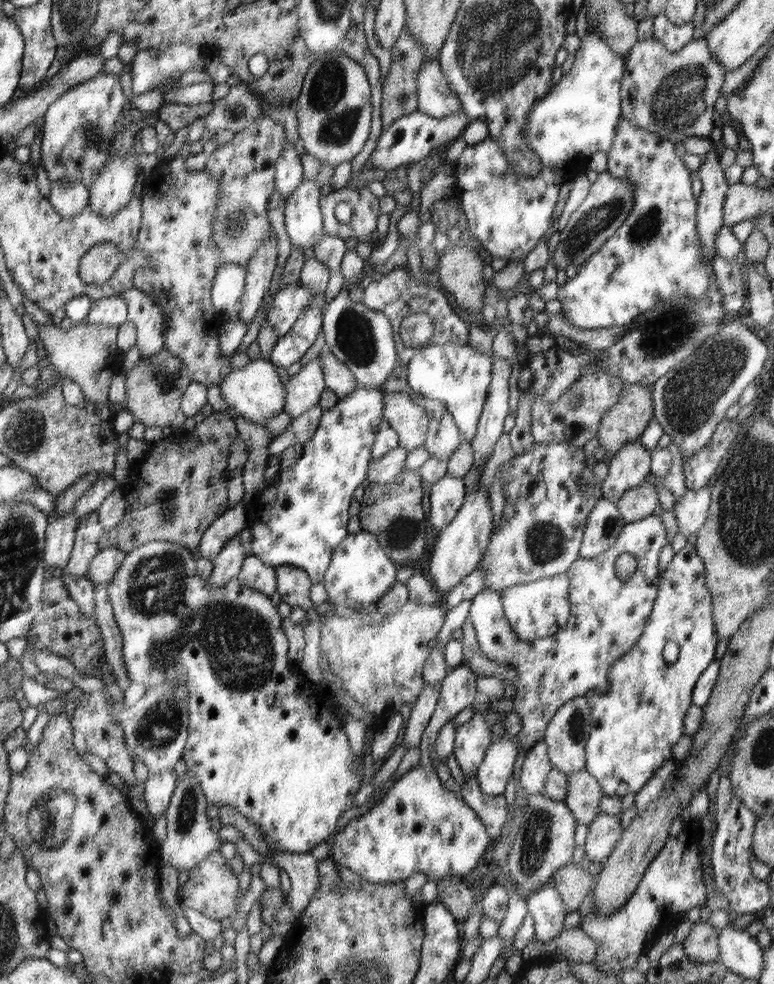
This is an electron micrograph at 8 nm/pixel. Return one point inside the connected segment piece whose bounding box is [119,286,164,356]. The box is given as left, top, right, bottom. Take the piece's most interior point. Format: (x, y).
(141, 310)

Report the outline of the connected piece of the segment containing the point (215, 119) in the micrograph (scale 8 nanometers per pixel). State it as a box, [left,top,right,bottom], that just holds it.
[185,85,261,142]

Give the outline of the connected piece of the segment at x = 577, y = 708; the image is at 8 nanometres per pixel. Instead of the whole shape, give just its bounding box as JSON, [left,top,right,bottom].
[543,696,593,775]

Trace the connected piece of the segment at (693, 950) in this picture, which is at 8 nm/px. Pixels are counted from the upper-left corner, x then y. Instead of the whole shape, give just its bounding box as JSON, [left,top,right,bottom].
[682,921,719,963]

